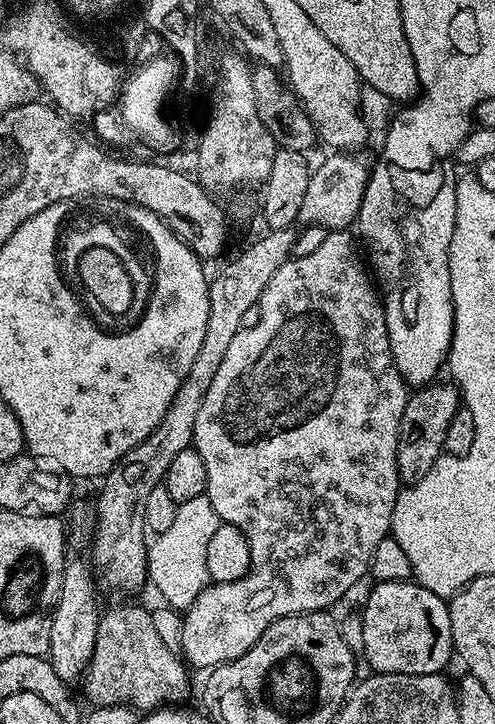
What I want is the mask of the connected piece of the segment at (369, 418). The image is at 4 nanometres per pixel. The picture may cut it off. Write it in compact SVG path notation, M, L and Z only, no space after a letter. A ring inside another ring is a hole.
M348 230L329 231L326 242L322 242L318 250L314 250L308 256L292 256L285 264L278 266L274 278L270 278L266 290L260 295L258 326L241 328L238 334L234 334L234 342L230 342L222 358L222 366L218 366L218 374L214 374L214 382L210 382L206 398L202 398L202 410L198 410L194 418L192 443L196 452L202 454L202 460L206 462L208 487L206 494L210 498L210 506L214 506L223 523L233 524L235 528L244 531L244 537L250 546L252 564L241 580L225 584L209 583L208 588L202 590L202 594L198 594L195 602L183 613L185 622L193 624L196 628L220 628L225 624L225 636L221 640L216 636L200 636L196 644L191 644L188 640L181 642L179 651L193 669L196 667L211 670L217 668L219 664L244 656L246 650L250 650L250 646L254 646L254 642L258 642L258 638L266 634L269 626L278 622L278 618L331 609L331 604L338 603L363 576L369 575L374 550L378 550L378 542L382 542L382 538L391 533L394 502L402 491L396 457L398 434L402 422L402 410L406 410L410 388L401 378L392 357L382 297L362 259L361 249L354 236L352 241L350 233Z

